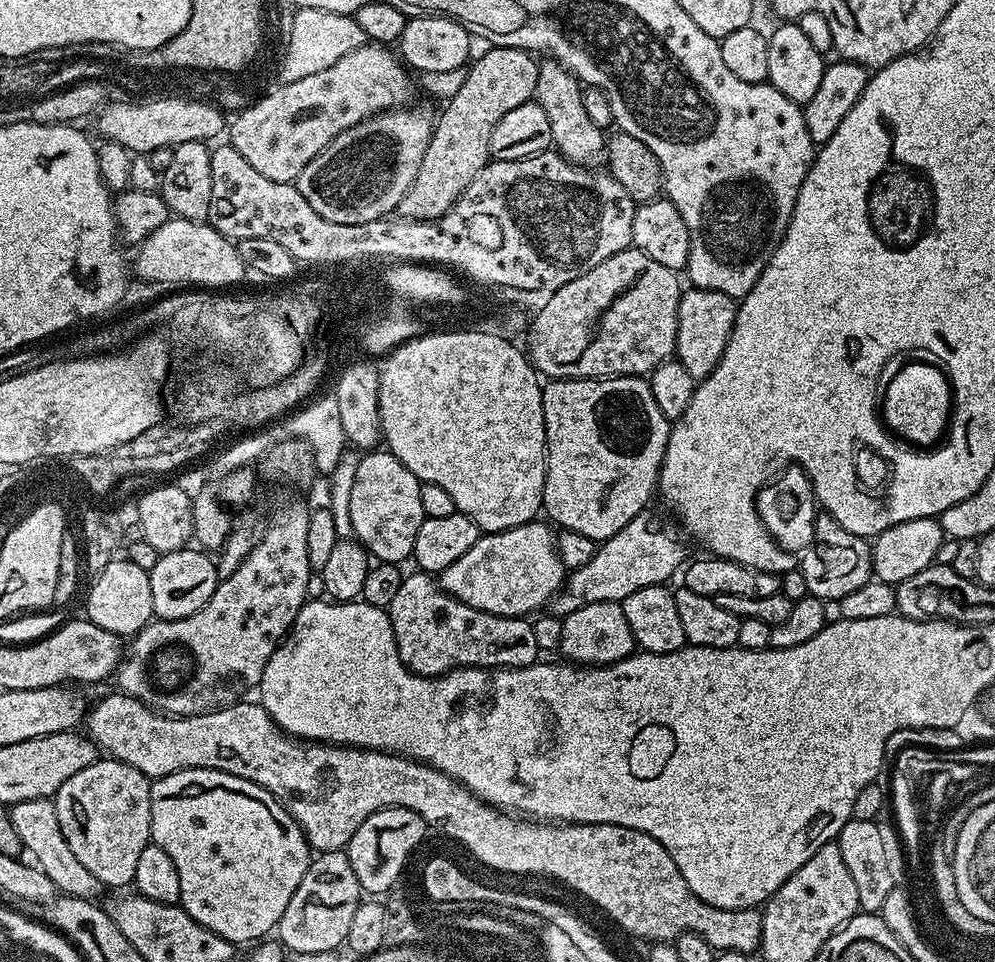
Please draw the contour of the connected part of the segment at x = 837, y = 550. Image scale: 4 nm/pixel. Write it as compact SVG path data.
M835 522L817 523L816 538L804 549L798 560L800 573L806 578L806 586L808 587L808 595L817 596L822 601L825 600L841 600L846 594L858 590L858 586L866 586L866 582L873 579L872 566L872 547L867 539L863 536L855 536L850 534L839 524Z

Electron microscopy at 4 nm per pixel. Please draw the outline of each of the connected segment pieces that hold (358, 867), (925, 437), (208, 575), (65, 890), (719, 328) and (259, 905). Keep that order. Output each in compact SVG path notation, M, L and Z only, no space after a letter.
M383 808L370 814L370 818L358 826L346 849L361 889L368 894L390 891L395 886L396 879L403 874L404 863L407 862L408 855L419 846L424 832L426 833L426 825L423 818L405 808Z
M925 361L910 362L889 382L887 379L880 400L884 427L903 443L921 450L931 449L943 441L952 419L954 403L951 381L947 373L939 365Z
M196 546L179 548L173 552L163 553L158 562L148 572L150 578L150 602L152 614L157 621L175 622L194 616L214 594L222 582L216 569L216 560L207 551Z
M43 796L42 798L30 798L26 802L18 802L11 805L8 817L14 826L14 834L18 834L21 849L33 856L29 857L36 867L42 870L42 874L46 874L46 878L54 882L57 893L77 896L83 900L99 897L98 894L102 891L100 880L94 878L94 874L90 874L90 870L86 870L86 866L82 866L78 858L74 858L70 850L70 842L66 842L62 834L62 826L58 826L55 799Z
M689 287L680 297L678 306L678 330L676 331L675 359L679 360L682 366L690 373L690 378L702 381L708 377L718 366L722 354L726 350L726 342L730 342L730 334L734 330L736 321L737 301L731 296L722 294L718 290L706 290L705 288Z
M191 768L152 780L150 818L151 843L162 846L178 866L178 883L182 885L179 905L194 922L234 946L263 941L264 935L277 927L310 863L308 839L281 801L253 780Z

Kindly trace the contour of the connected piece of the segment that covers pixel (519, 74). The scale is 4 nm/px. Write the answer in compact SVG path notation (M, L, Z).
M492 46L487 51L485 56L477 55L471 61L468 77L457 86L456 93L449 98L440 116L438 112L435 117L432 137L426 146L426 154L422 154L422 166L418 166L418 174L400 203L398 212L401 217L436 220L446 214L466 186L470 186L470 182L474 182L490 163L490 134L494 134L494 126L498 126L510 110L535 97L540 69L535 55L523 48Z

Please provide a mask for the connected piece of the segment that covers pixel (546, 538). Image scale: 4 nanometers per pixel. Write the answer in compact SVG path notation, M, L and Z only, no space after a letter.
M535 520L508 531L481 535L458 562L439 573L440 587L472 609L496 616L522 618L539 611L566 582L566 569L557 553L555 533L549 525L540 523Z

